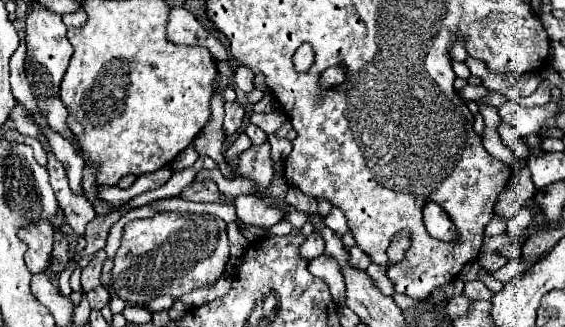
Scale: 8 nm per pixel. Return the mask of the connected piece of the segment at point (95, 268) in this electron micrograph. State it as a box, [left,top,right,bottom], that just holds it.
[81,250,107,292]

